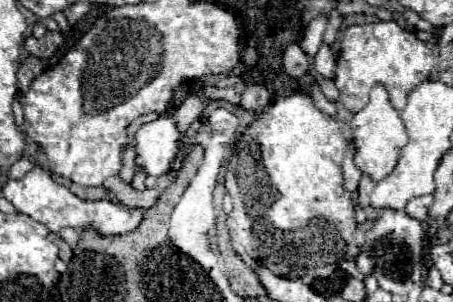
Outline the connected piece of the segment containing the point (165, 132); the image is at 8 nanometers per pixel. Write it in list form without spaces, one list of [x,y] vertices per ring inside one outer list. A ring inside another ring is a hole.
[[[162,115],[156,121],[142,125],[134,135],[136,163],[154,177],[168,173],[180,151],[182,137],[184,133],[178,129],[170,115]]]

